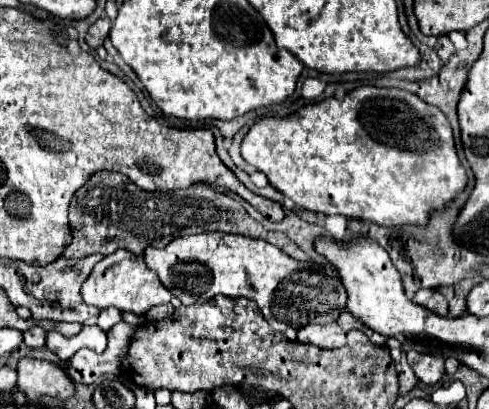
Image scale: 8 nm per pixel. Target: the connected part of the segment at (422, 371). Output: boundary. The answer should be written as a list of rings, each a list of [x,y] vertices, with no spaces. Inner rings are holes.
[[[415,349],[407,351],[407,359],[419,381],[435,385],[445,375],[445,357],[443,355],[425,355]]]

